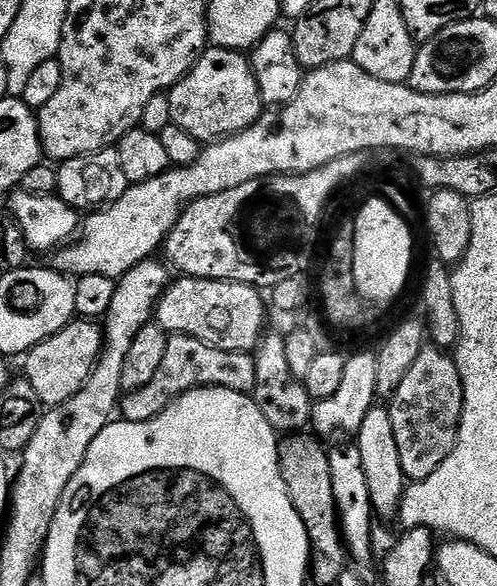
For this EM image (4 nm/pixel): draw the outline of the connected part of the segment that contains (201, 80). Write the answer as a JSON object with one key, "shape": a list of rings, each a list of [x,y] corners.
{"shape":[[[211,46],[203,51],[199,63],[186,74],[177,85],[171,87],[167,94],[171,120],[174,125],[185,128],[189,136],[196,138],[200,144],[210,144],[220,138],[228,138],[247,130],[265,112],[261,100],[261,88],[257,88],[257,76],[251,67],[250,57],[237,50],[226,50],[220,46]]]}

